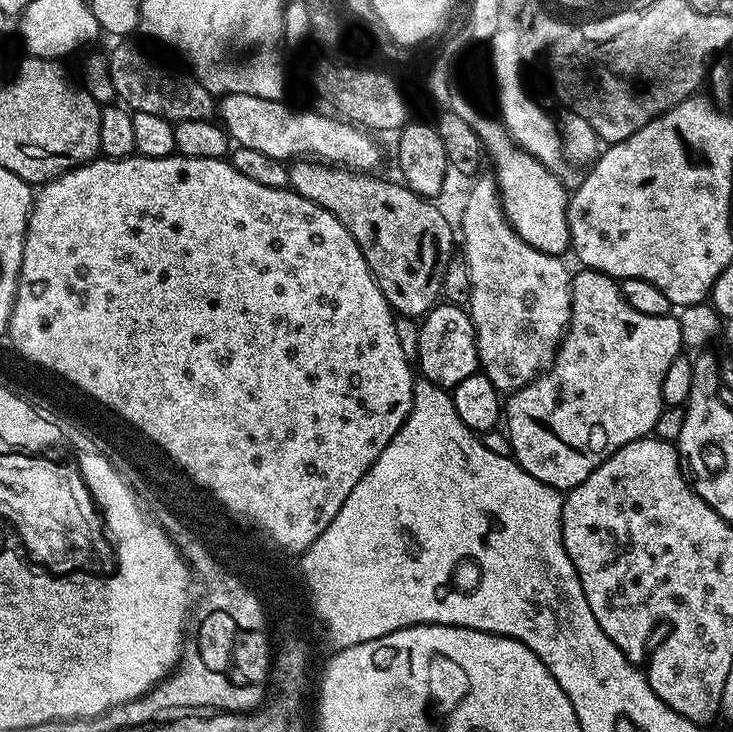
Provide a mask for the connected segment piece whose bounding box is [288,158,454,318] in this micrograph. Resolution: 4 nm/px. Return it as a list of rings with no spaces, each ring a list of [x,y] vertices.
[[[301,158],[299,160],[291,161],[288,170],[288,182],[291,191],[297,192],[302,198],[306,198],[310,202],[314,202],[318,206],[322,206],[330,214],[334,214],[334,218],[338,218],[338,222],[342,222],[342,226],[346,226],[346,230],[354,238],[354,242],[362,250],[362,254],[368,263],[368,269],[372,272],[373,278],[376,279],[376,284],[382,290],[382,294],[386,298],[386,302],[392,307],[393,313],[400,318],[423,318],[428,315],[431,308],[436,307],[438,301],[442,296],[442,289],[444,287],[444,275],[448,269],[448,265],[454,259],[452,253],[452,232],[454,236],[454,224],[444,217],[444,212],[440,208],[435,208],[431,199],[420,196],[416,192],[411,192],[403,183],[397,182],[395,184],[392,180],[379,180],[376,174],[369,174],[366,172],[357,172],[351,168],[341,168],[335,164],[325,164],[321,161],[311,158]]]

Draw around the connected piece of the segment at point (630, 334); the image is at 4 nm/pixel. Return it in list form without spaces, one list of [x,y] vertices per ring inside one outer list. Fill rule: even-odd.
[[[584,268],[580,270],[580,273],[577,271],[572,277],[570,322],[567,332],[564,333],[564,339],[560,342],[556,357],[536,379],[531,380],[526,386],[522,386],[507,397],[506,407],[502,412],[506,424],[508,420],[506,431],[516,463],[522,470],[534,474],[534,478],[538,478],[538,482],[546,482],[552,488],[561,490],[577,488],[599,464],[606,462],[606,458],[610,458],[618,449],[630,442],[645,439],[655,429],[658,414],[666,407],[662,398],[662,378],[666,378],[666,370],[670,370],[670,362],[674,362],[674,358],[681,355],[684,347],[679,322],[675,315],[650,318],[646,314],[638,314],[638,310],[634,310],[634,306],[630,306],[630,302],[626,302],[626,298],[622,298],[619,283],[613,277],[607,276],[604,272],[595,272],[592,268]]]

